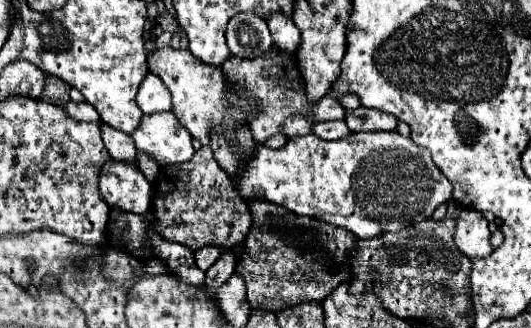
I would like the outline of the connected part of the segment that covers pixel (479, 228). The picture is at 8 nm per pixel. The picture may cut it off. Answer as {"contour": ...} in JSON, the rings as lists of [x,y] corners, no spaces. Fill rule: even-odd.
{"contour":[[[460,210],[456,218],[456,232],[454,232],[456,246],[468,258],[484,258],[494,248],[490,246],[490,230],[486,218],[476,210]]]}

